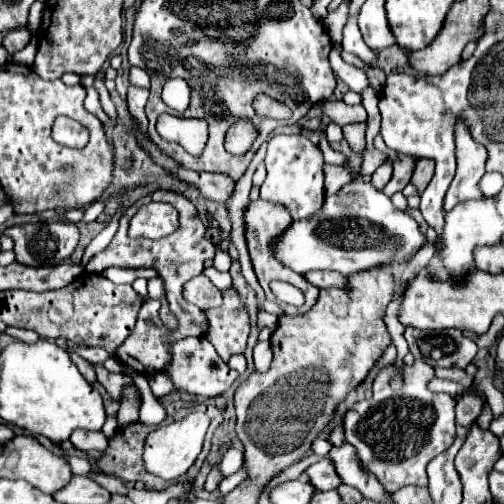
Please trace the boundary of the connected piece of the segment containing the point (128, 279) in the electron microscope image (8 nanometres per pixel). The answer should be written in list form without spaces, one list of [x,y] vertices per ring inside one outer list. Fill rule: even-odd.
[[[122,267],[106,269],[102,275],[108,277],[108,279],[112,279],[114,283],[132,283],[138,277],[146,277],[146,279],[158,277],[158,273],[154,269],[122,269]]]

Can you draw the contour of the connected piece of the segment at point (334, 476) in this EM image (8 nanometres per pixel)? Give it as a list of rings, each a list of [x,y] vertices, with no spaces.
[[[322,459],[308,467],[308,477],[312,485],[318,485],[318,491],[328,491],[328,489],[338,489],[342,479],[338,479],[338,473],[334,471],[334,463],[330,459]]]

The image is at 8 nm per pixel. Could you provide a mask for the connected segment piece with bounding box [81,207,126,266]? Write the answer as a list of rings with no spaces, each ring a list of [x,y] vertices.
[[[118,208],[113,214],[111,221],[104,227],[104,229],[96,236],[88,247],[84,250],[84,254],[81,260],[81,265],[85,266],[89,259],[98,253],[100,250],[104,250],[112,240],[118,227],[119,220],[124,215],[126,208]]]

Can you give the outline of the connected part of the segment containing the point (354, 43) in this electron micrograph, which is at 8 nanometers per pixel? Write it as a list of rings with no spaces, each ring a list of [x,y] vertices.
[[[358,14],[350,16],[343,29],[342,49],[344,51],[354,53],[356,57],[362,59],[362,61],[368,61],[368,63],[374,63],[378,59],[378,55],[374,53],[374,49],[370,49],[364,39],[362,39],[362,33],[358,29]]]

